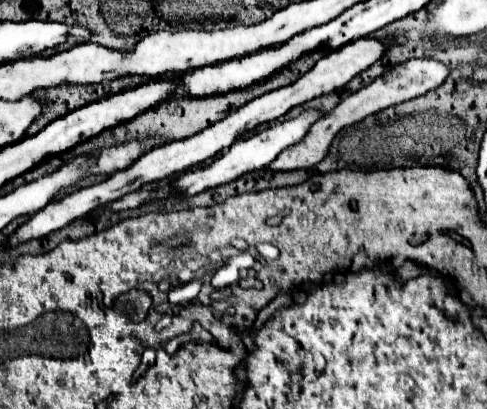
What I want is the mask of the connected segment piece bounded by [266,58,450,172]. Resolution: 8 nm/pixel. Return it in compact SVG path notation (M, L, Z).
M414 58L414 60L402 62L402 64L394 66L394 68L388 68L372 84L360 88L358 92L352 92L352 94L344 96L338 106L334 106L328 114L324 114L318 122L314 122L314 126L310 126L308 134L304 136L304 142L296 142L294 146L288 146L286 150L282 150L282 154L278 154L278 158L266 170L274 170L274 172L280 172L282 170L282 172L286 172L286 170L300 170L300 168L312 168L312 166L316 166L320 160L326 158L328 148L330 148L334 136L342 128L352 126L352 124L364 120L366 116L378 114L380 110L386 110L390 106L396 106L400 102L412 100L416 96L422 96L422 94L438 88L446 80L448 72L450 70L442 62L428 60L428 58L422 58L422 60L420 58Z

